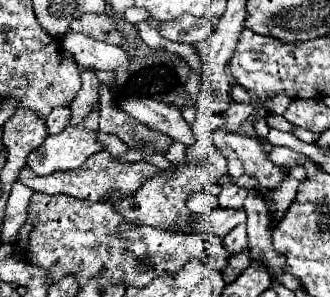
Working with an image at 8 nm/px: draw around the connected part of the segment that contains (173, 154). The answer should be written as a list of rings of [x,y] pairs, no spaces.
[[[173,142],[171,148],[167,150],[165,158],[171,162],[171,164],[185,164],[185,146],[181,142]]]

